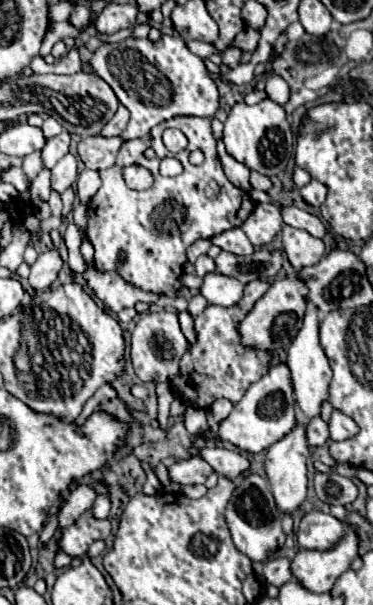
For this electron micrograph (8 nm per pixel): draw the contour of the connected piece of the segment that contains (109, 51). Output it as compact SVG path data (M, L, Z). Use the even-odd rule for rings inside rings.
M162 35L158 43L128 37L122 43L106 43L94 53L90 65L94 73L114 89L120 103L130 111L130 123L122 133L124 141L144 137L154 125L176 115L214 117L218 109L216 83L208 75L204 61L188 49L182 37ZM158 73L162 81L166 81L166 87L170 87L168 91L164 91L164 85L158 85Z

